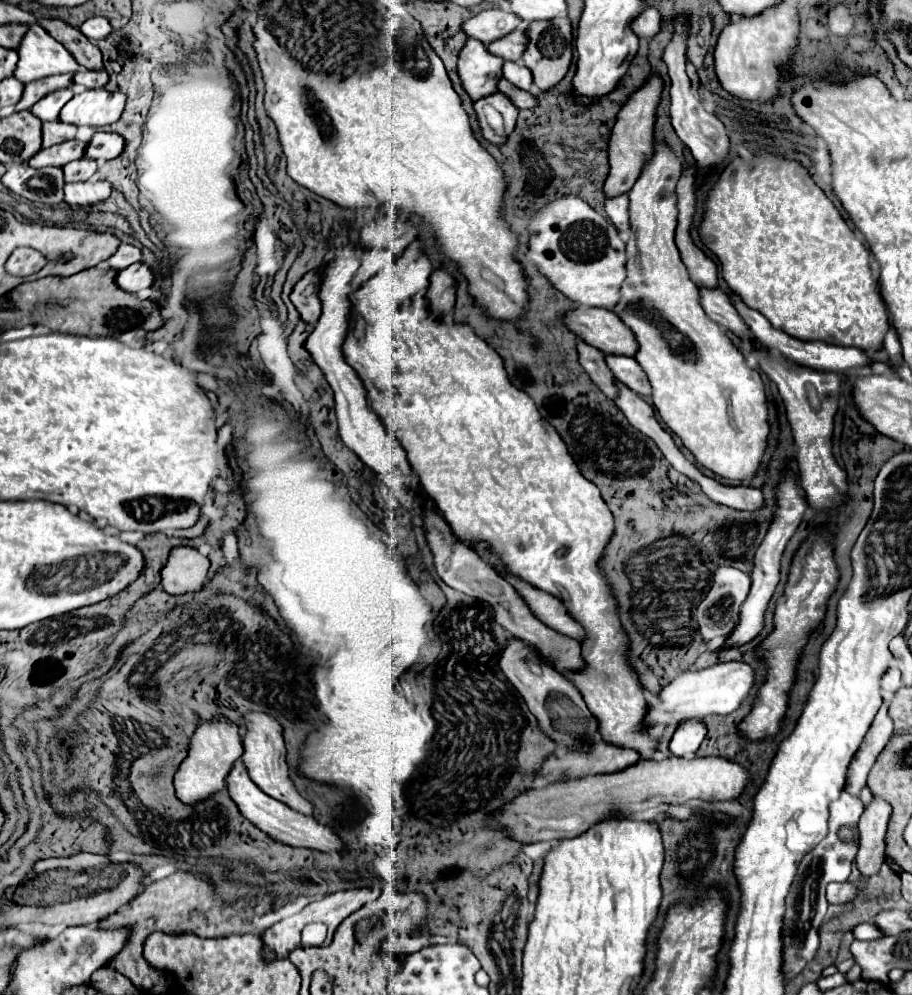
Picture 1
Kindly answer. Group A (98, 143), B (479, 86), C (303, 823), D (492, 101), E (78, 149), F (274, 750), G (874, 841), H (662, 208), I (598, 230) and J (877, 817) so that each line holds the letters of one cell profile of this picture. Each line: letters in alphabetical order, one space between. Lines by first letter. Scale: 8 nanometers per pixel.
A
B
C
D
E
F
G J
H
I

